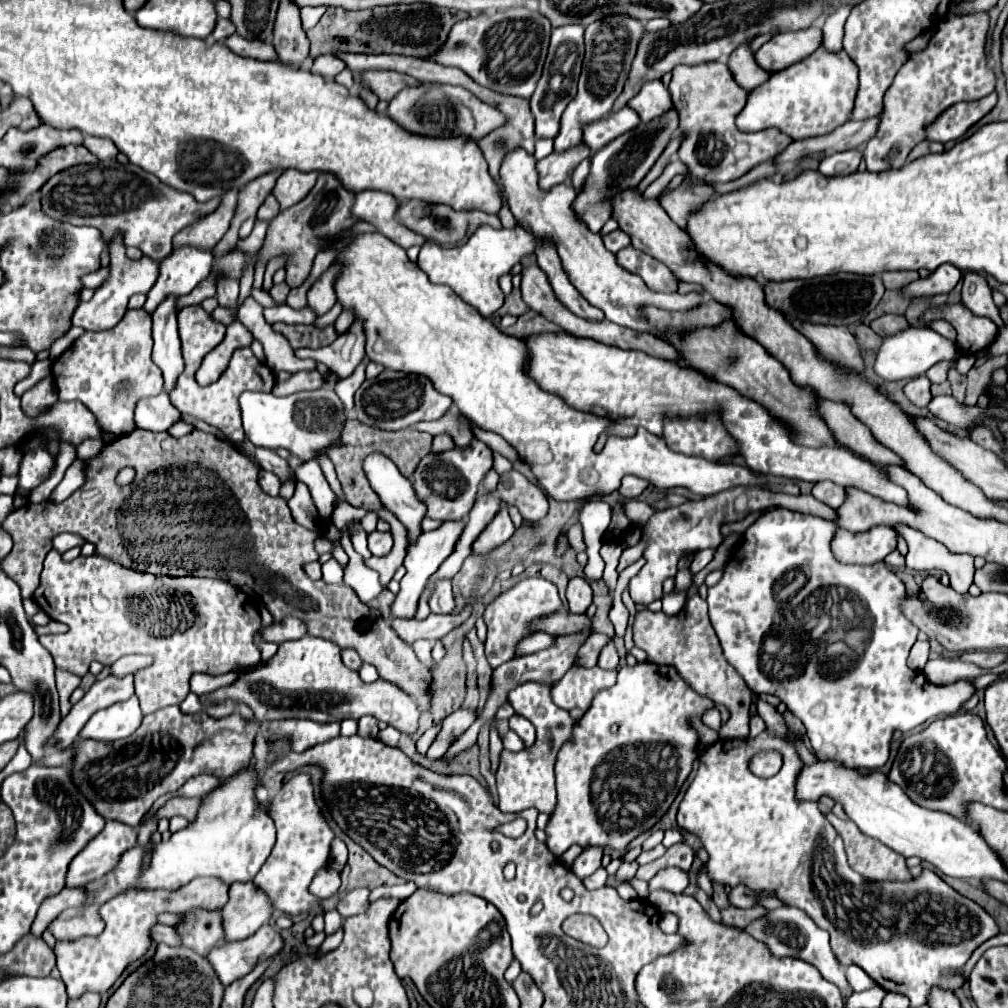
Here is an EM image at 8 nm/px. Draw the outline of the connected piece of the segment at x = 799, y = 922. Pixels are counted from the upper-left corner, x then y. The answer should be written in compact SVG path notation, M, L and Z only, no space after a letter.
M784 906L784 908L776 908L776 910L770 910L770 914L762 920L756 920L752 924L748 924L744 928L752 938L764 942L774 954L778 956L794 956L794 958L802 958L806 962L810 962L812 966L816 966L820 970L820 974L836 984L840 990L846 990L848 988L848 980L846 980L846 972L844 972L844 966L838 962L838 958L834 956L832 948L830 948L830 942L828 942L828 934L818 928L802 910L798 908L792 908L792 906Z

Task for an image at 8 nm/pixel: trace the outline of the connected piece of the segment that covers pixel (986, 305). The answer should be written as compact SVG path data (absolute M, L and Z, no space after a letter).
M978 272L964 274L962 304L966 304L966 308L970 308L976 316L986 316L998 328L1004 328L1004 322L1000 318L1000 310L996 308L996 304L992 300L992 290L982 274L978 274Z

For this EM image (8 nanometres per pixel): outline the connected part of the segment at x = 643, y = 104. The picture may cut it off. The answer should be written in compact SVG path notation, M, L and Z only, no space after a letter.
M648 80L642 84L640 92L628 100L628 106L638 112L640 120L650 120L654 116L660 116L666 108L670 108L672 98L668 88L662 84L662 80Z

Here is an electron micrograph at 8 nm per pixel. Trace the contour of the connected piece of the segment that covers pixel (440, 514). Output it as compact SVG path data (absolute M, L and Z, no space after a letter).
M472 440L464 448L452 448L446 452L428 452L412 474L416 496L426 504L426 516L440 522L466 518L476 500L478 486L490 468L492 468L492 450L480 440Z

